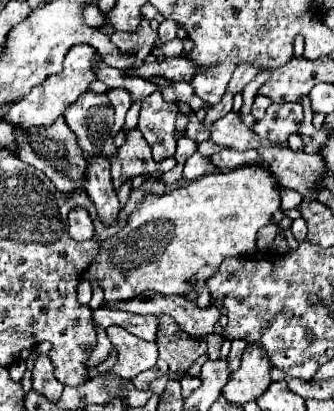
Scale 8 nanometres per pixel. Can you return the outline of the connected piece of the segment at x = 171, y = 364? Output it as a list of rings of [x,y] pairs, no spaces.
[[[169,316],[159,318],[159,332],[157,332],[157,346],[159,346],[159,360],[157,366],[141,372],[139,380],[135,378],[133,384],[139,390],[149,390],[151,380],[159,376],[171,376],[171,374],[185,374],[191,364],[207,352],[205,340],[197,340],[181,330],[177,322]]]

